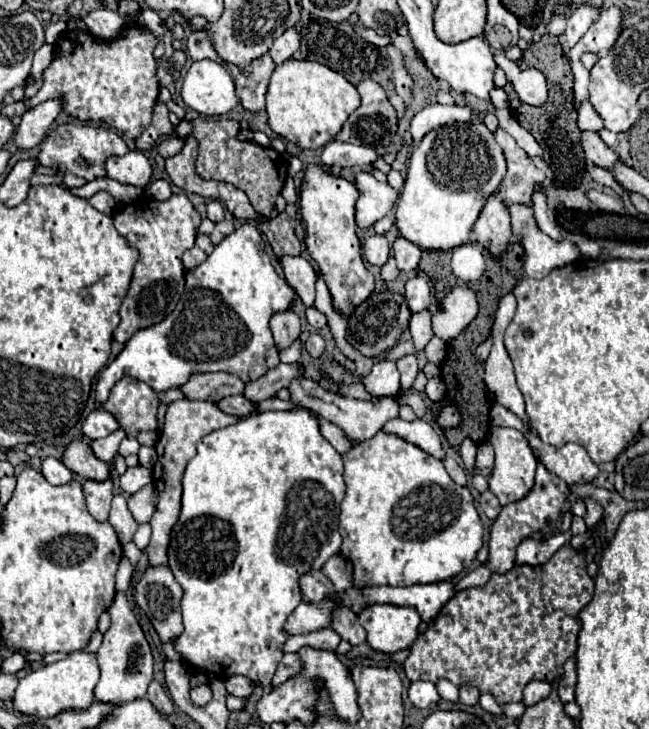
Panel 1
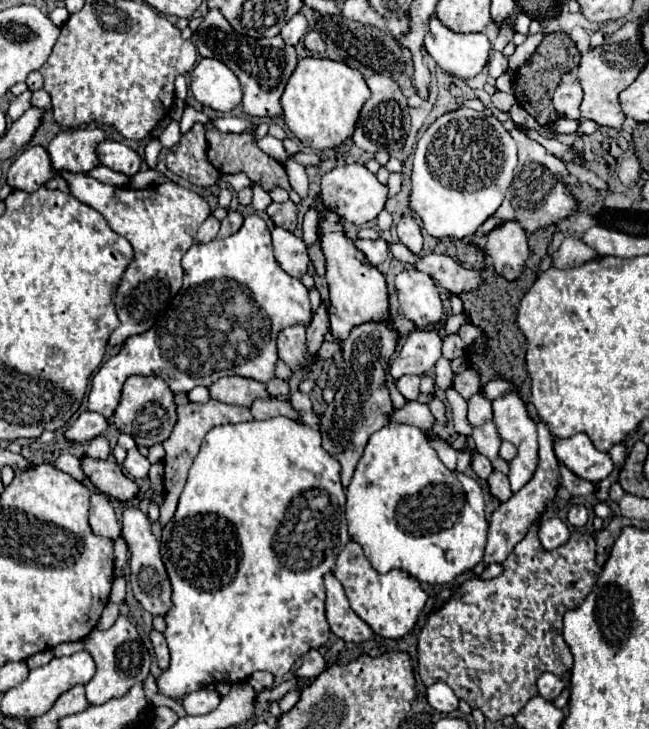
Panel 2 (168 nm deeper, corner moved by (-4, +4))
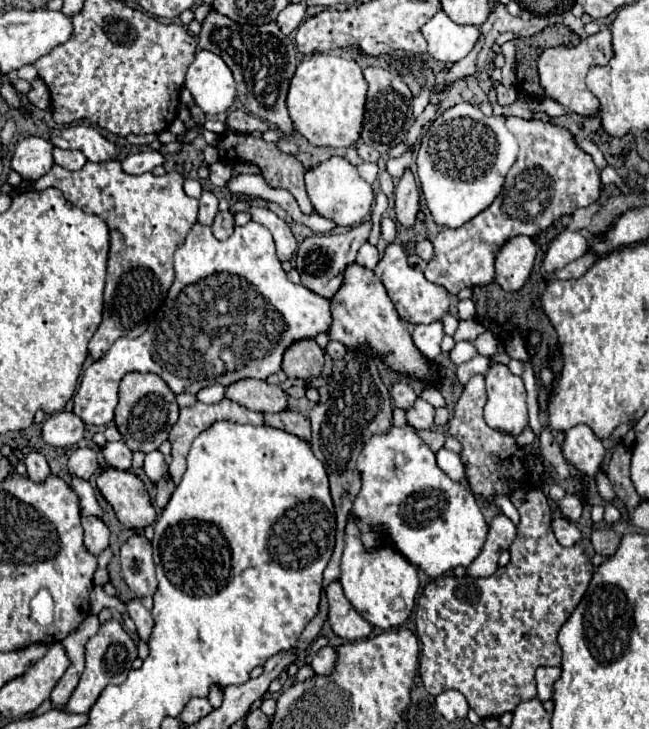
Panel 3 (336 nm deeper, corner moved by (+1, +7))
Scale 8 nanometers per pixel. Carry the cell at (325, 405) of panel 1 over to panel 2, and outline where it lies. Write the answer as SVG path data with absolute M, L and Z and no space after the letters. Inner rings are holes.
M406 402L402 408L398 408L398 410L394 410L390 414L390 420L392 422L410 424L410 426L416 426L420 430L428 430L434 424L428 406L426 404L418 404L418 402Z

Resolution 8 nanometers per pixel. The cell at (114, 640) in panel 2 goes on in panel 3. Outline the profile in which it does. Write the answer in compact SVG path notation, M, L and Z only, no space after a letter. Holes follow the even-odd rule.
M107 621L101 625L101 629L97 631L95 637L91 637L85 645L85 671L79 679L79 685L75 687L75 691L71 693L67 705L63 707L67 713L87 713L91 709L91 705L97 701L99 693L109 685L119 685L125 681L127 673L131 671L131 665L133 661L137 659L137 645L133 643L133 639L125 633L125 629L115 621Z

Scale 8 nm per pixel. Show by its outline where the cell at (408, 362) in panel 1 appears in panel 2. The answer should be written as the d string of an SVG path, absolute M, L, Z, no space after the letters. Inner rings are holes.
M406 374L396 382L396 386L406 400L416 400L416 396L420 394L420 376Z

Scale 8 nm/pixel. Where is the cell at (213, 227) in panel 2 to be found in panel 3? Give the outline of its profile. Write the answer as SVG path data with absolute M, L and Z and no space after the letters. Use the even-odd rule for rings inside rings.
M205 191L199 199L199 223L201 225L211 225L213 217L217 215L217 205L219 205L219 199L211 193L211 191Z

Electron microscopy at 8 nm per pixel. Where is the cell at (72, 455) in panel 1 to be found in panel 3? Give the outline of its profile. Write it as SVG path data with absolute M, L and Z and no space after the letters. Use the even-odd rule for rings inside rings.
M107 469L97 477L97 485L103 497L115 509L117 519L129 529L145 529L153 525L157 513L151 505L151 497L139 477L129 471Z

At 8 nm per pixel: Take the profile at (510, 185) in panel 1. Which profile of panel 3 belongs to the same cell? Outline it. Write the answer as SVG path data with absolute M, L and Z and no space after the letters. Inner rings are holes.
M507 117L507 127L517 137L521 149L501 193L477 217L457 229L443 229L433 239L435 257L427 263L425 277L431 283L443 285L453 295L463 287L489 285L493 281L495 255L509 239L519 235L535 237L559 217L589 207L599 199L599 169L591 155L577 147L569 129L521 117Z

